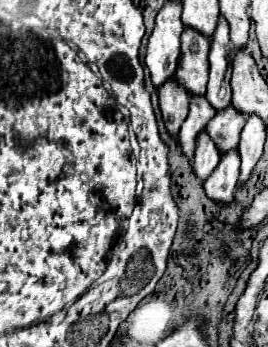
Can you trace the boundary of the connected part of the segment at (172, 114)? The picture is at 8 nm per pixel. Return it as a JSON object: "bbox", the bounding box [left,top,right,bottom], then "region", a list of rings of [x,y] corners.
{"bbox":[158,79,188,135],"region":[[[168,79],[168,83],[158,89],[158,97],[166,129],[176,135],[188,115],[188,91],[180,91],[180,87],[176,87],[176,79]]]}

